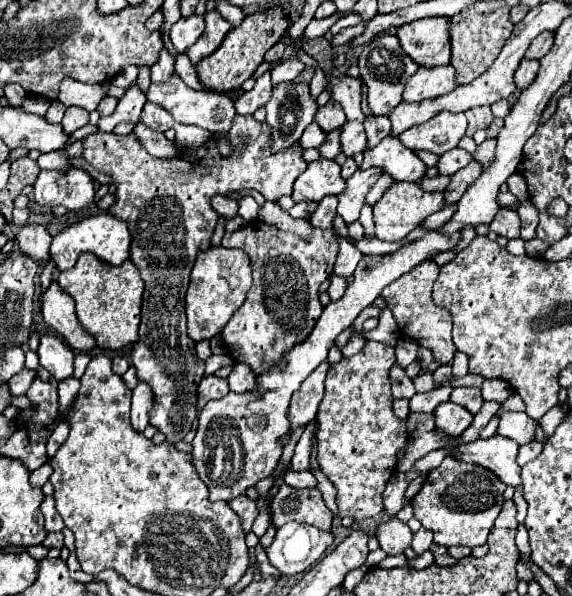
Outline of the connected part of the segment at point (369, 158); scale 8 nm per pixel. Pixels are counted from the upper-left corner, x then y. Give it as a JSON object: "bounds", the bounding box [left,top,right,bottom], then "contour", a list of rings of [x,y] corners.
{"bounds":[359,137,425,183],"contour":[[[385,137],[375,149],[363,153],[363,163],[359,169],[379,167],[385,173],[389,173],[395,181],[411,181],[421,183],[425,177],[425,165],[423,161],[407,149],[399,139]]]}

